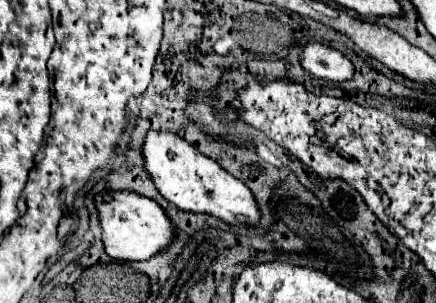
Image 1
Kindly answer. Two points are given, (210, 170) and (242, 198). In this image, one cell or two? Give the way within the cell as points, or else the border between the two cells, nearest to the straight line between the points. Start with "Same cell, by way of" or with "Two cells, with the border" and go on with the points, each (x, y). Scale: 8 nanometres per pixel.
Same cell, by way of (226, 188)

